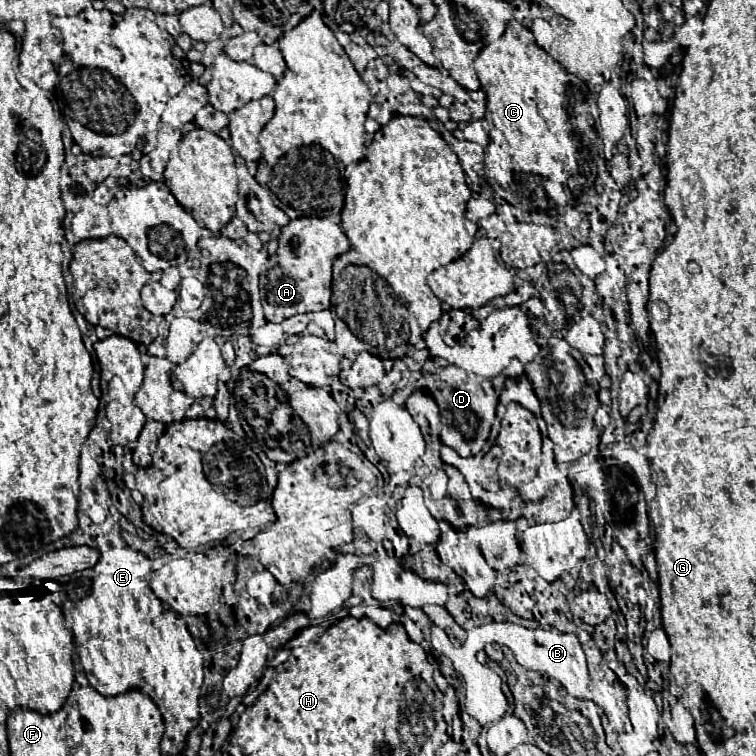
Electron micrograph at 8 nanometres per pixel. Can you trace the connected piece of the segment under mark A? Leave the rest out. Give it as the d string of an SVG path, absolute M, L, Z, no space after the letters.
M291 219L281 229L277 257L267 261L265 275L261 279L261 305L265 319L271 323L283 323L287 317L295 313L327 309L333 287L331 265L339 255L349 251L349 241L341 233L339 225L331 223L329 219Z

